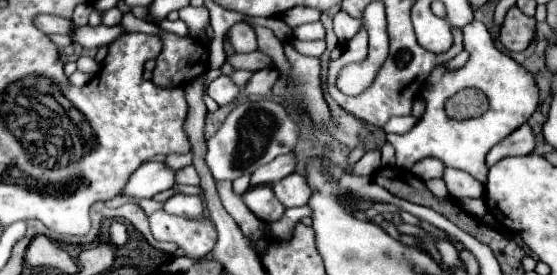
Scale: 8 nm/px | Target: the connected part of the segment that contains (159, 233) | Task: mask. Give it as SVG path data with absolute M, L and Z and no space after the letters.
M158 209L150 215L150 229L154 239L176 243L188 253L188 257L198 259L208 255L216 245L216 231L210 219L190 221Z

